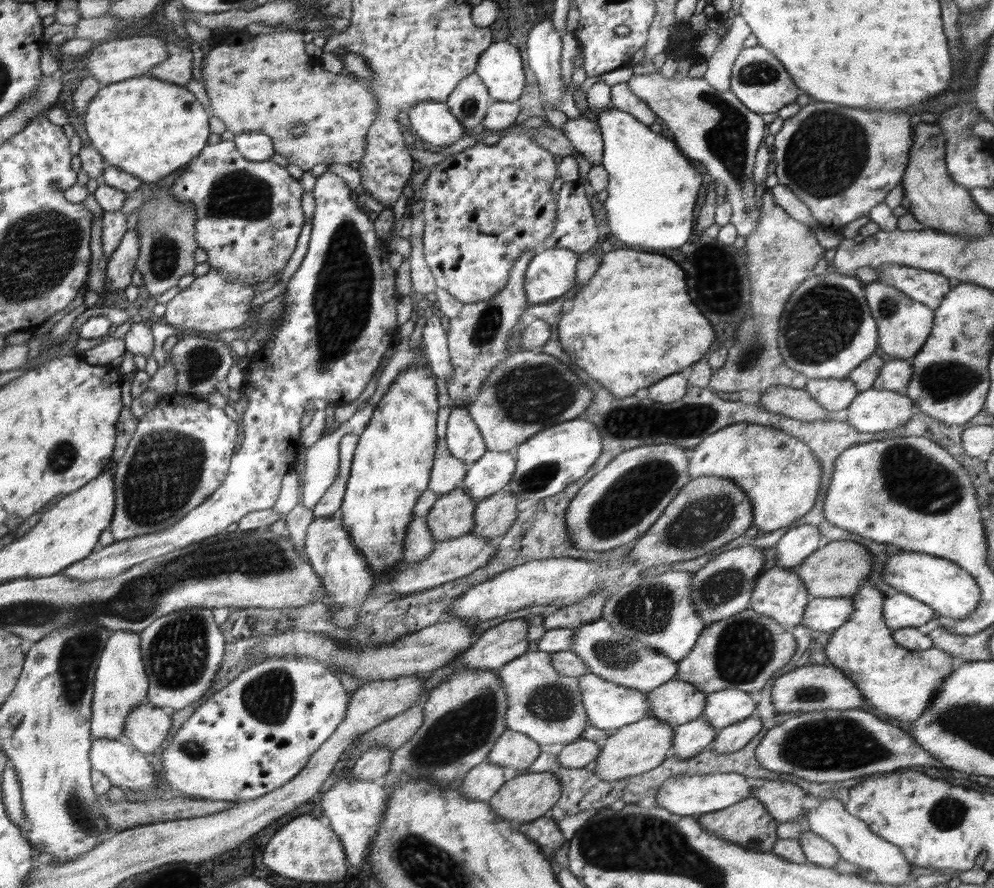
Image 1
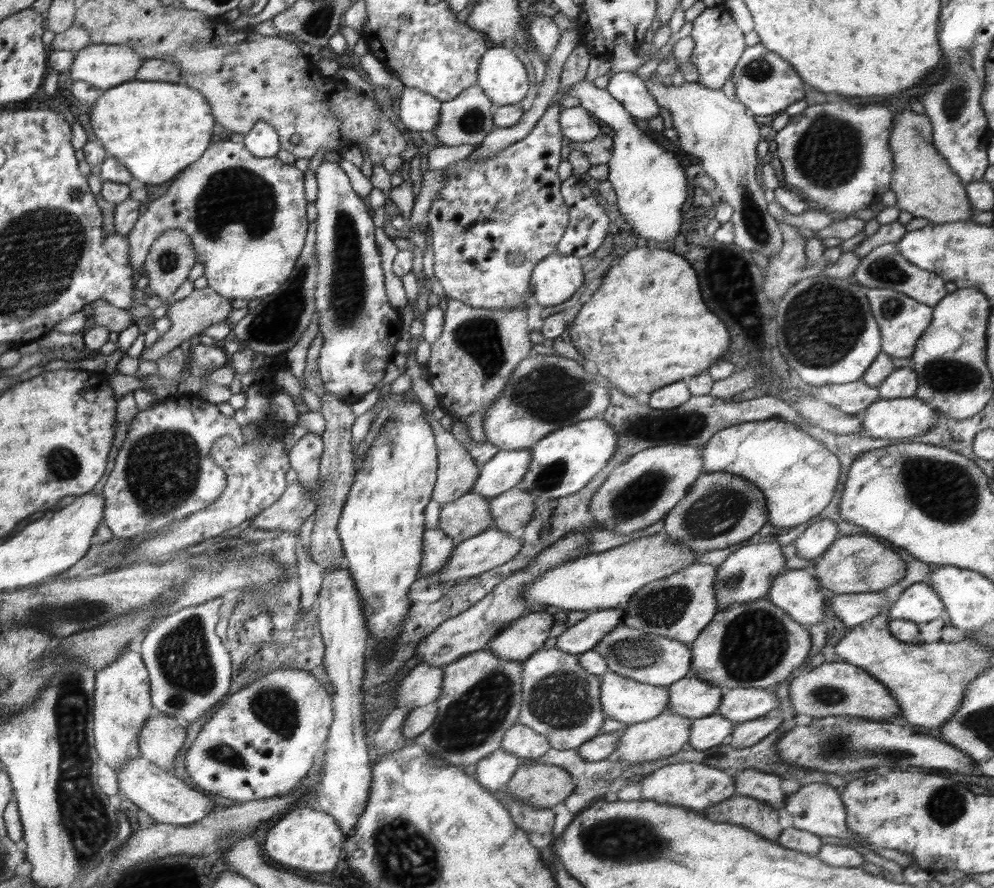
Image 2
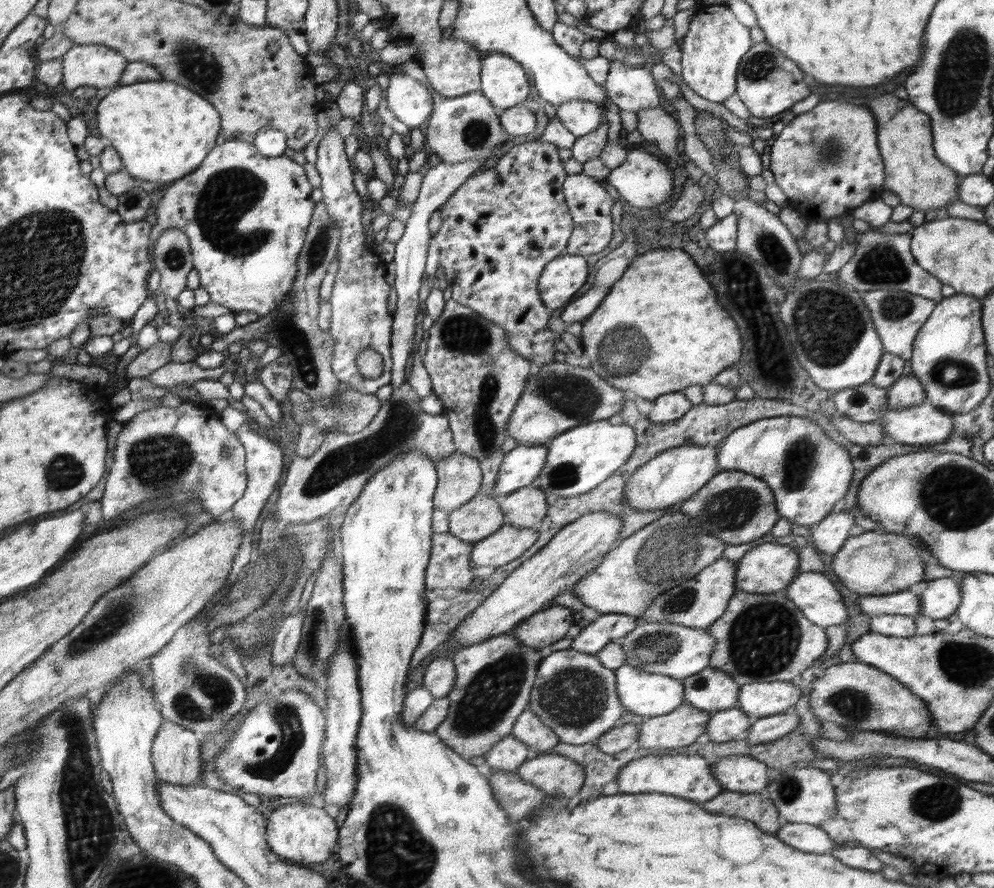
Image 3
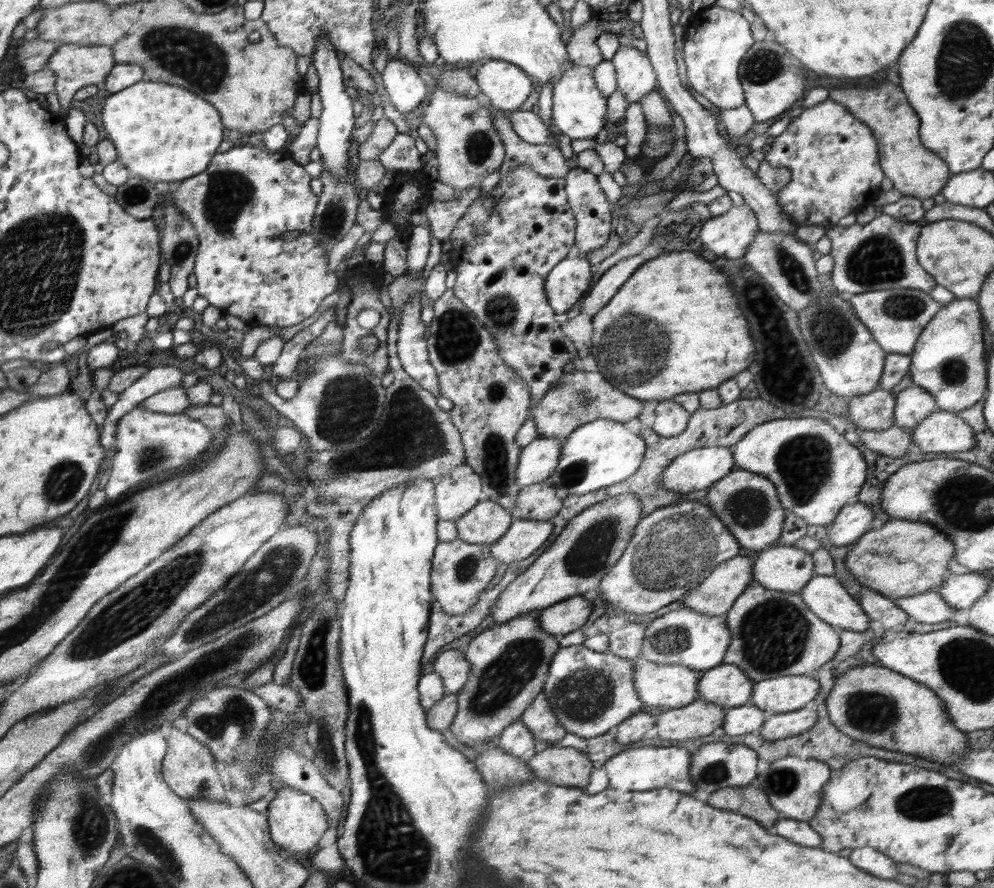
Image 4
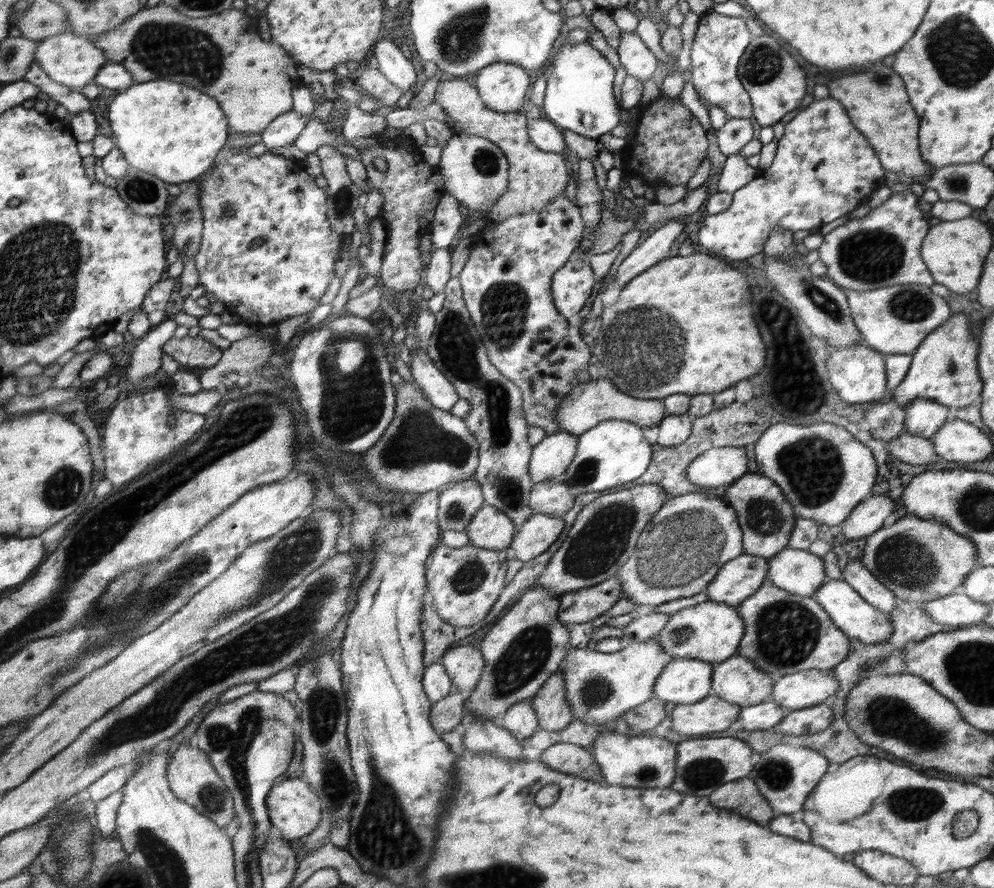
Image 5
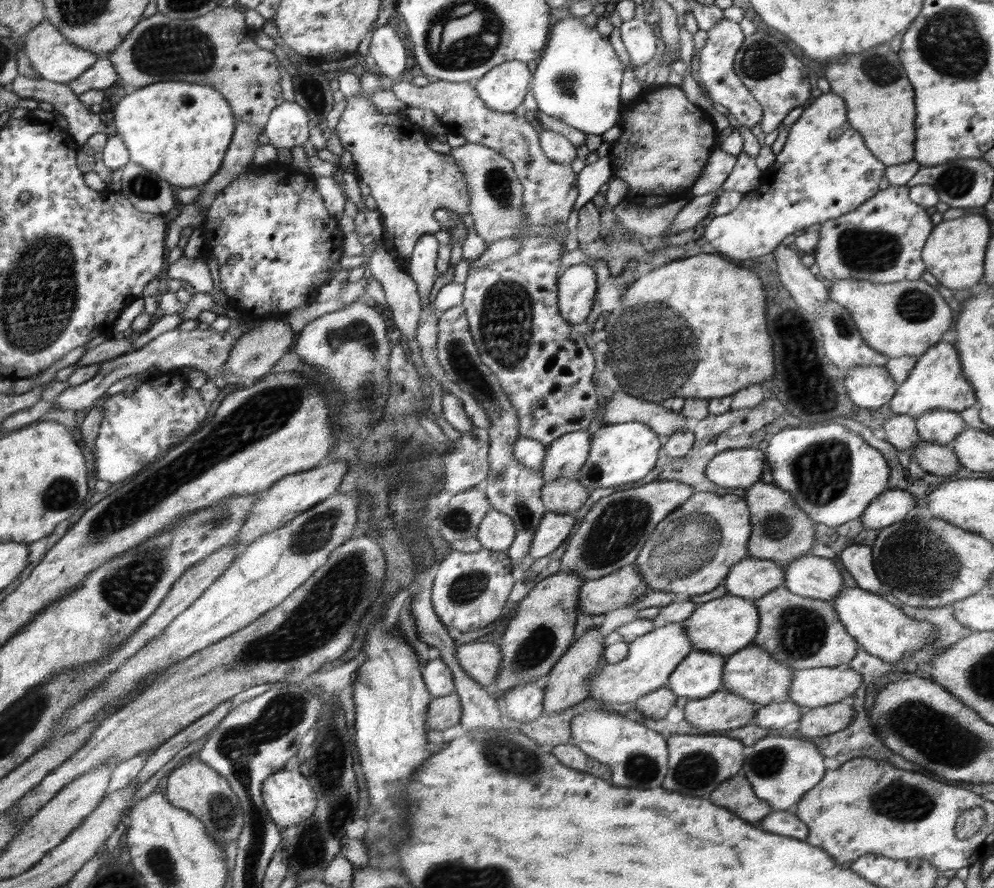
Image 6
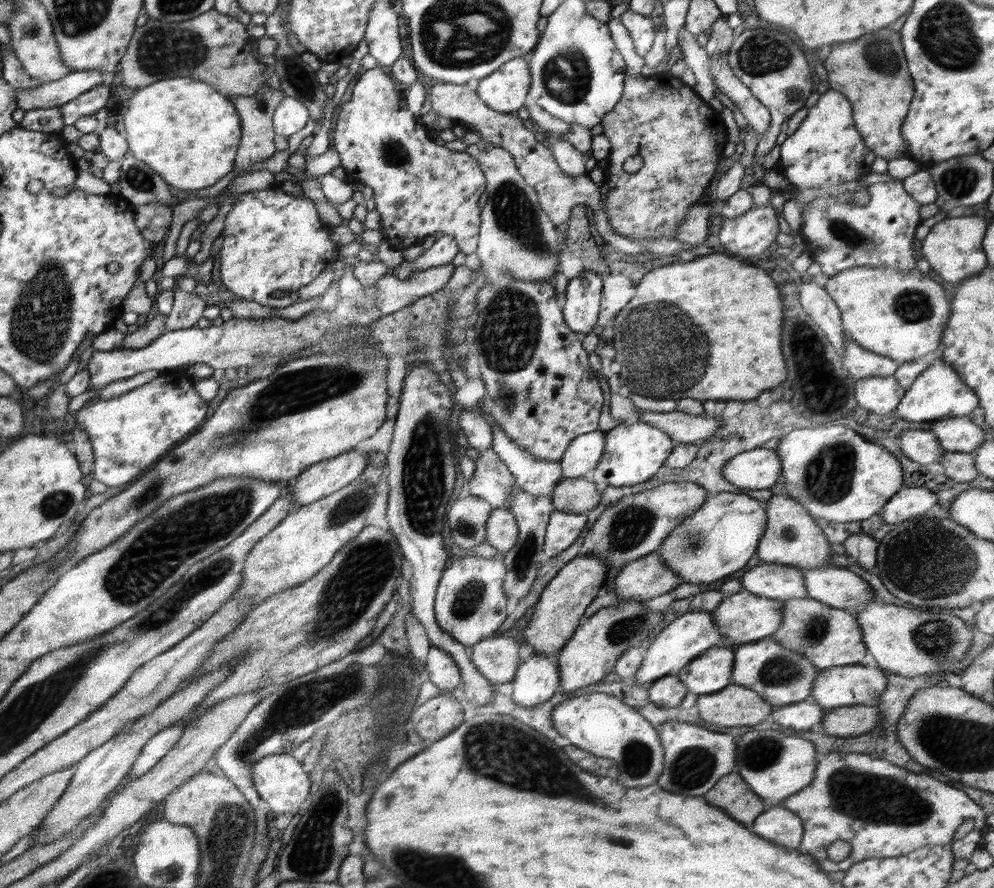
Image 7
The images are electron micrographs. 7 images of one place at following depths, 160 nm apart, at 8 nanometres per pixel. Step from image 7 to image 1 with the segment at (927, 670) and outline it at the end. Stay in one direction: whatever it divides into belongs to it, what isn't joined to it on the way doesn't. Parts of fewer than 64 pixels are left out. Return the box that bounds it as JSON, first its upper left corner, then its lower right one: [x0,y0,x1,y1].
[749,566,809,629]

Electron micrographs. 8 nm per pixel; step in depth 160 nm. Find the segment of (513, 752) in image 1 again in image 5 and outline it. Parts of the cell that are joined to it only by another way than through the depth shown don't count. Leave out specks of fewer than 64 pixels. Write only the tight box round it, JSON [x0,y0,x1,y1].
[530,671,574,732]

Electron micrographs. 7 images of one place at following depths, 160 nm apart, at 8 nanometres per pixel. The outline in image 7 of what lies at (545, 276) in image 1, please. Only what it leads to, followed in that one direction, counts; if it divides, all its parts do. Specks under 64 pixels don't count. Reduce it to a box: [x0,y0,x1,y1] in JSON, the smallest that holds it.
[562,270,602,335]

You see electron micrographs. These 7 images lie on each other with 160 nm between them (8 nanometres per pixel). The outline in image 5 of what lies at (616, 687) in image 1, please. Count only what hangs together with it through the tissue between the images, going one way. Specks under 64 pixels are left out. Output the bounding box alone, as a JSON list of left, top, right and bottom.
[654,658,716,704]

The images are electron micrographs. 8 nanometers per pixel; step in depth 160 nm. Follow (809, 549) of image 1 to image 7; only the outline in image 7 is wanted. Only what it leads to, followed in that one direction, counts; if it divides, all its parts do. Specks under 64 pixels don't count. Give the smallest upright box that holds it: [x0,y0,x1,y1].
[878,486,938,525]

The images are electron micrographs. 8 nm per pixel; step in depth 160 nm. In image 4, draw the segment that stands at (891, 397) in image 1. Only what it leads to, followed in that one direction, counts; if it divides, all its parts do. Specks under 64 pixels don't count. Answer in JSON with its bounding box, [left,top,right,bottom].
[910,410,975,454]

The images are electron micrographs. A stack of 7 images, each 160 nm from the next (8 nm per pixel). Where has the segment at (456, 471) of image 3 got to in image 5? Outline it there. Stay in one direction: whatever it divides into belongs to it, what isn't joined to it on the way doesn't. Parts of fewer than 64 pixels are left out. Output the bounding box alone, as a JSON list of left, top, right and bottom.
[441,478,485,531]

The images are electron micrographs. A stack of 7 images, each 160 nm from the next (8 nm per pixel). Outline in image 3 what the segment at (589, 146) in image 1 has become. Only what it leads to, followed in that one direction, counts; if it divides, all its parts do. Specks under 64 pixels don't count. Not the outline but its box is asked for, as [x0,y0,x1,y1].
[553,99,604,137]

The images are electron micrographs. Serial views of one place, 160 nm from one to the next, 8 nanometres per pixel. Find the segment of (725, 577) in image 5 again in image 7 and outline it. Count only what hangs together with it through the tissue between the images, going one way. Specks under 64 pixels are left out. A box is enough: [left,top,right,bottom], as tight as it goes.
[739,562,808,601]

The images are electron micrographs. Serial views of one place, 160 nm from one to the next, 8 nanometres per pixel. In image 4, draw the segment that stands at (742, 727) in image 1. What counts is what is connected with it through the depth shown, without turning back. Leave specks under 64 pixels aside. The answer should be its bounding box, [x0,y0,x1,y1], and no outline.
[759,705,818,741]

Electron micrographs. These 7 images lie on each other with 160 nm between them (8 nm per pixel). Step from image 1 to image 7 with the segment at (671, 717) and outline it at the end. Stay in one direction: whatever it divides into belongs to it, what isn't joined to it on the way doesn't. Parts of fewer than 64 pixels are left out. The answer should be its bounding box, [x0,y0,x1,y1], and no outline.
[732,638,821,707]

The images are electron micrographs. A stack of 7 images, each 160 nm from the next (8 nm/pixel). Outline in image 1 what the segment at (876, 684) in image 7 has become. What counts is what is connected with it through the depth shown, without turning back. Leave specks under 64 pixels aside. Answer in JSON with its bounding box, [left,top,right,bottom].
[698,689,756,731]

